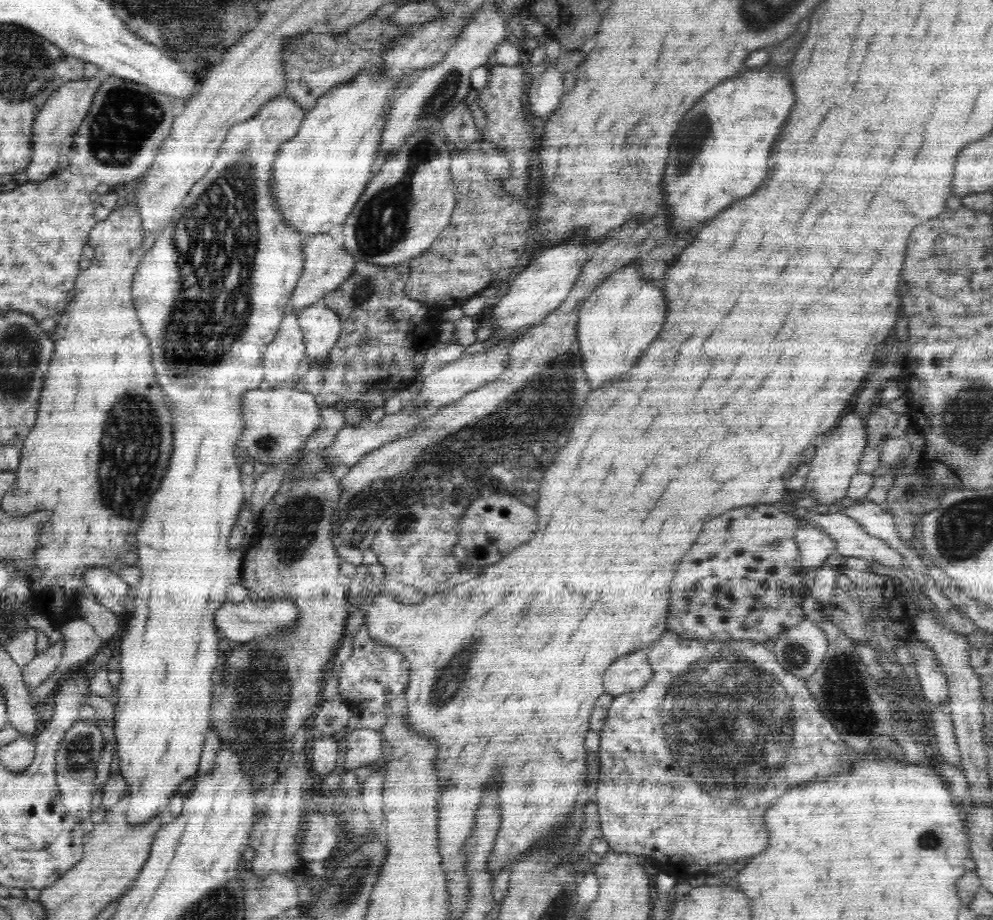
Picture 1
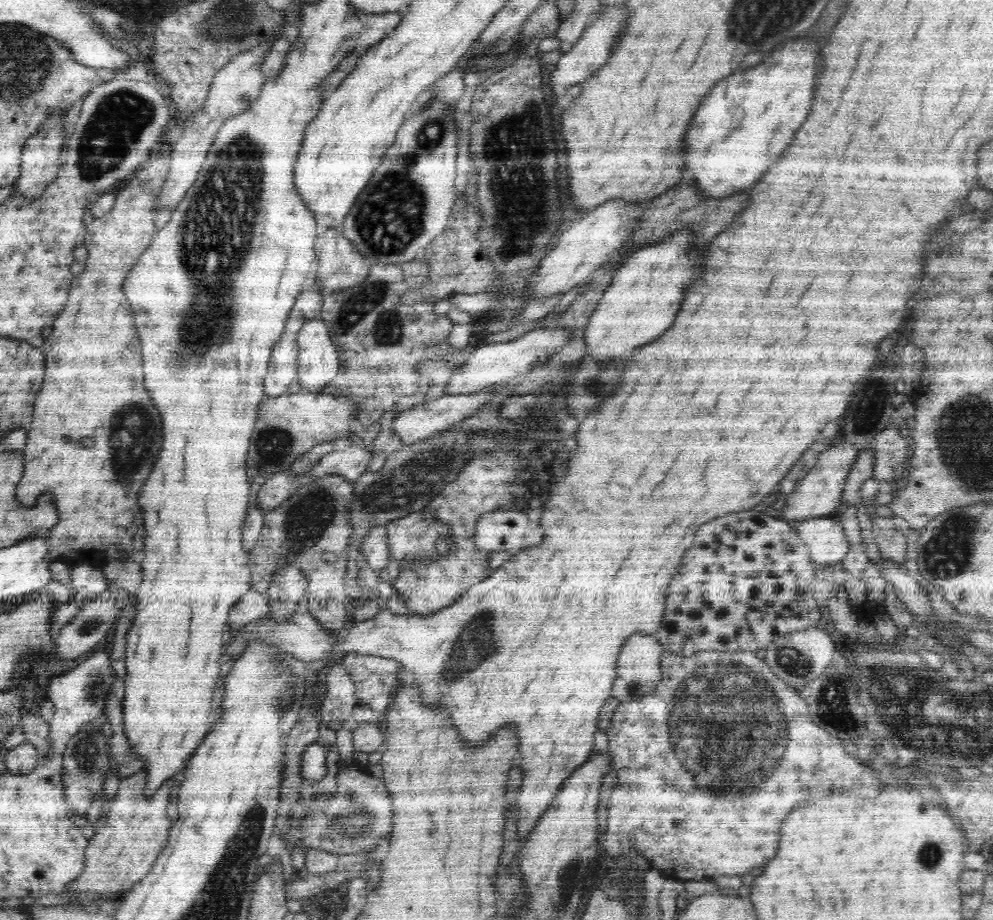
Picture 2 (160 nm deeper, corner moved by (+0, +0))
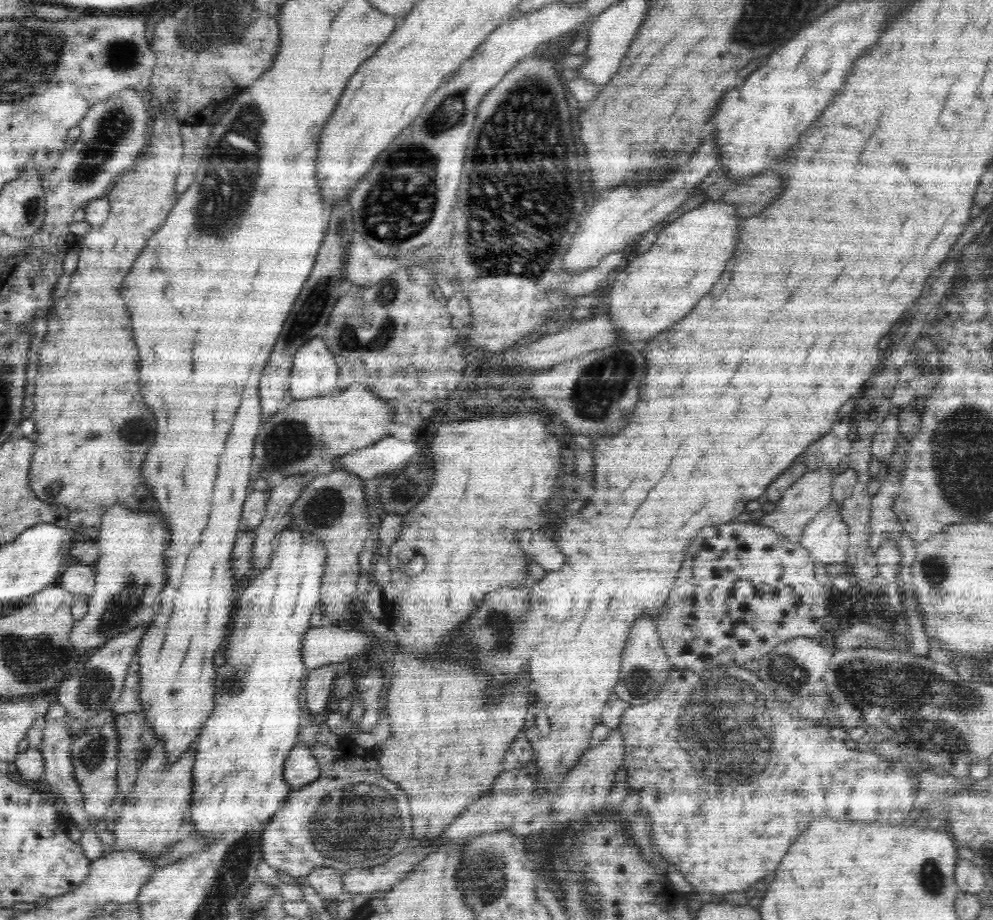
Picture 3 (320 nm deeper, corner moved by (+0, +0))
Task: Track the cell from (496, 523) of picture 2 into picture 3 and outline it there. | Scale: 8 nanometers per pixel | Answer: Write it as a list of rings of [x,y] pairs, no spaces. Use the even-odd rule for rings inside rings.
[[[522,530],[518,534],[518,542],[522,546],[522,550],[544,570],[552,572],[552,570],[560,570],[566,562],[564,554],[560,552],[560,548],[554,544],[554,540],[544,538],[542,532],[528,532],[528,530]]]

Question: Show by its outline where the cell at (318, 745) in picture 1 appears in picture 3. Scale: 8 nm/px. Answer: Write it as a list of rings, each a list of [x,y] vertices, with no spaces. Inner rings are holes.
[[[296,744],[288,753],[284,762],[283,779],[289,784],[290,790],[302,788],[320,775],[320,765],[312,756],[306,744]]]

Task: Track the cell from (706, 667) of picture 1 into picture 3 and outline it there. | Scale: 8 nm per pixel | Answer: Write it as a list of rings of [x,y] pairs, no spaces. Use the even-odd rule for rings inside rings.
[[[734,664],[718,665],[700,674],[672,668],[668,682],[656,699],[624,710],[617,728],[624,739],[626,782],[630,790],[637,791],[641,797],[639,806],[651,818],[650,838],[654,838],[654,853],[668,864],[676,864],[686,882],[692,885],[693,893],[722,895],[748,890],[778,868],[790,844],[796,842],[816,818],[826,816],[848,822],[904,824],[918,794],[920,780],[916,774],[929,769],[916,758],[900,757],[890,762],[878,756],[877,749],[874,754],[866,754],[846,748],[850,743],[834,739],[824,727],[814,726],[811,720],[800,718],[786,703],[776,701],[774,693],[756,672]]]

